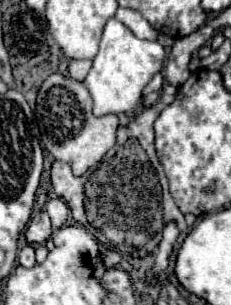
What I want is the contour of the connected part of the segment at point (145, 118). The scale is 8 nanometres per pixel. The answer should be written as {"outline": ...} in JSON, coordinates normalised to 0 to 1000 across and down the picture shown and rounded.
{"outline":[[[723,275],[706,295],[697,295],[697,321],[680,341],[662,341],[654,354],[628,354],[558,413],[558,439],[602,459],[610,485],[636,498],[636,518],[654,525],[654,538],[680,538],[680,511],[671,511],[671,472],[662,472],[662,400],[680,393],[688,367],[723,348],[723,334],[749,334],[749,308],[766,302],[758,282]]]}

